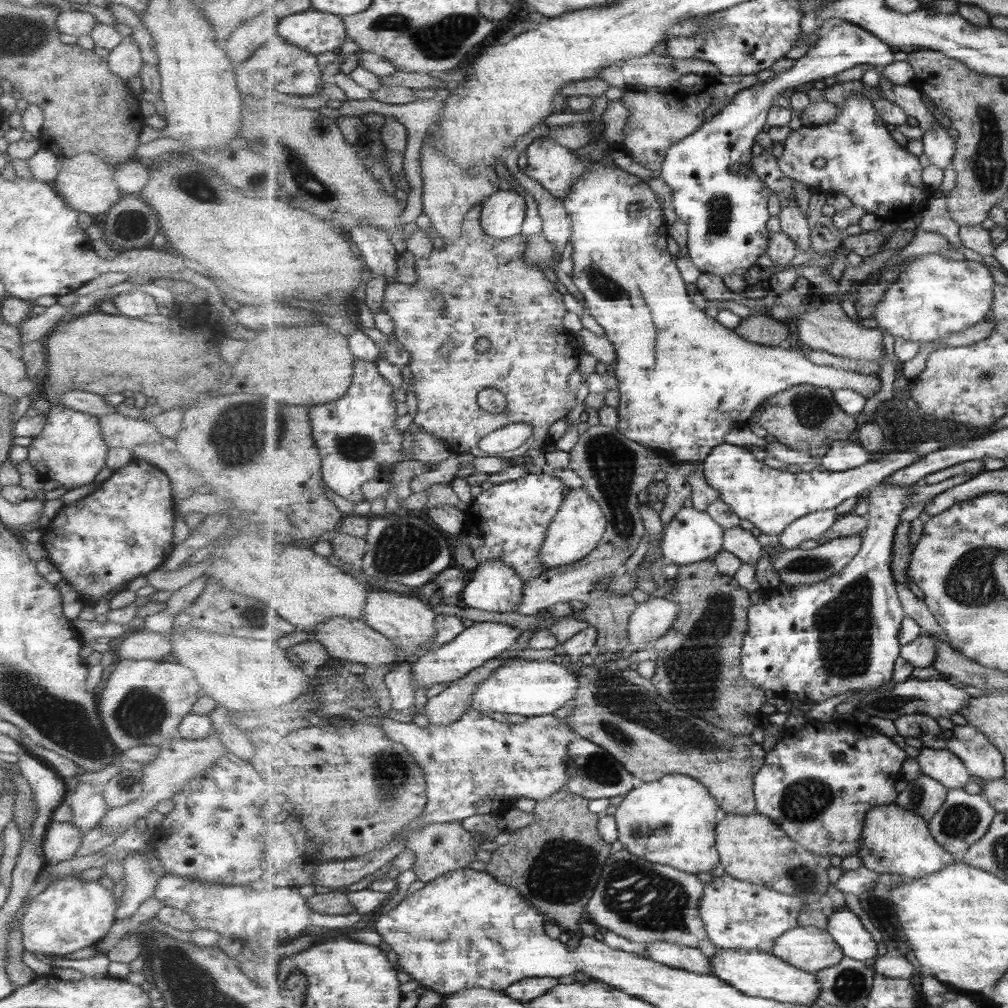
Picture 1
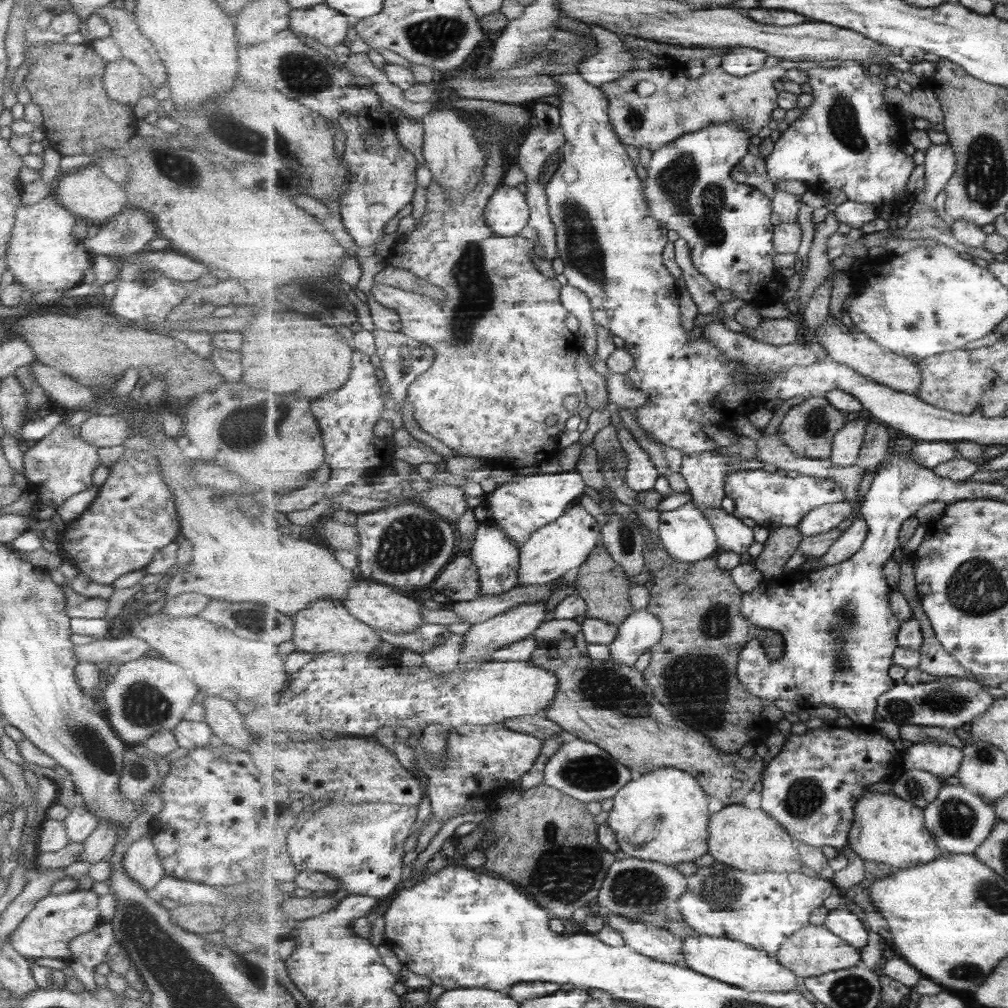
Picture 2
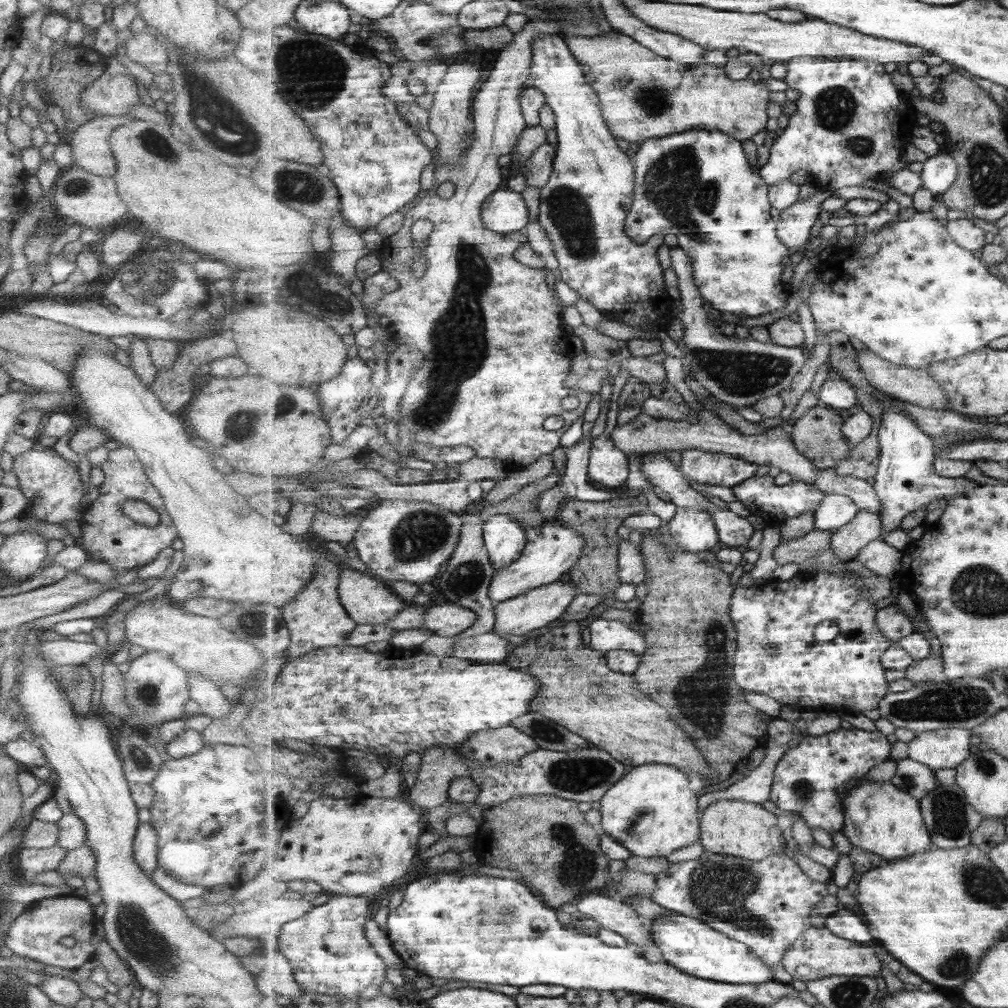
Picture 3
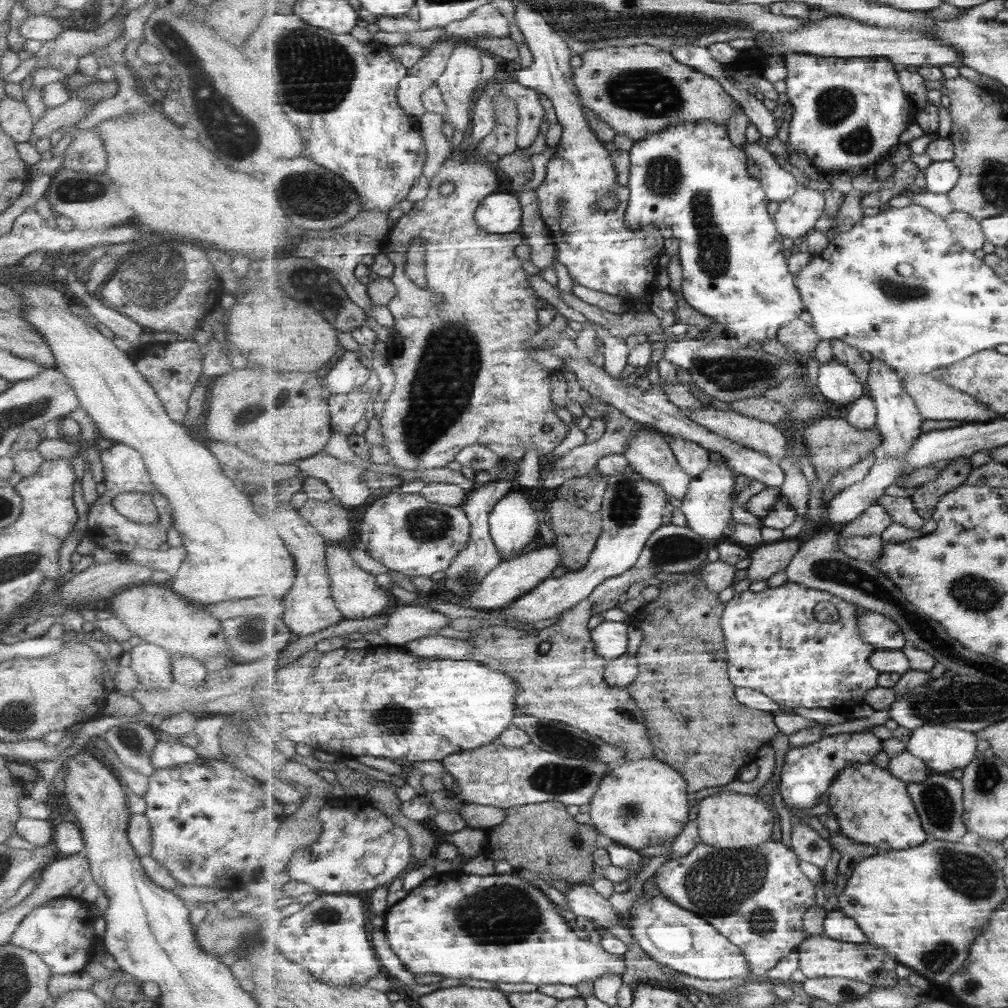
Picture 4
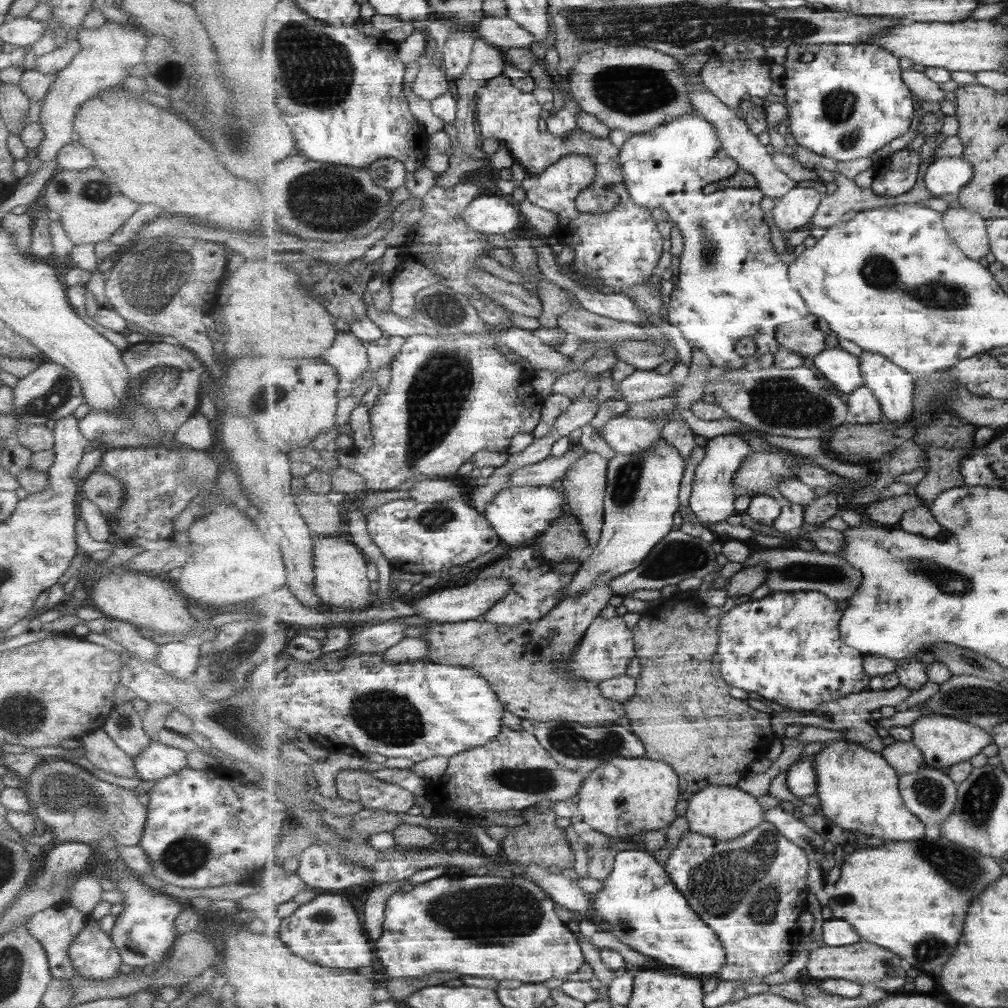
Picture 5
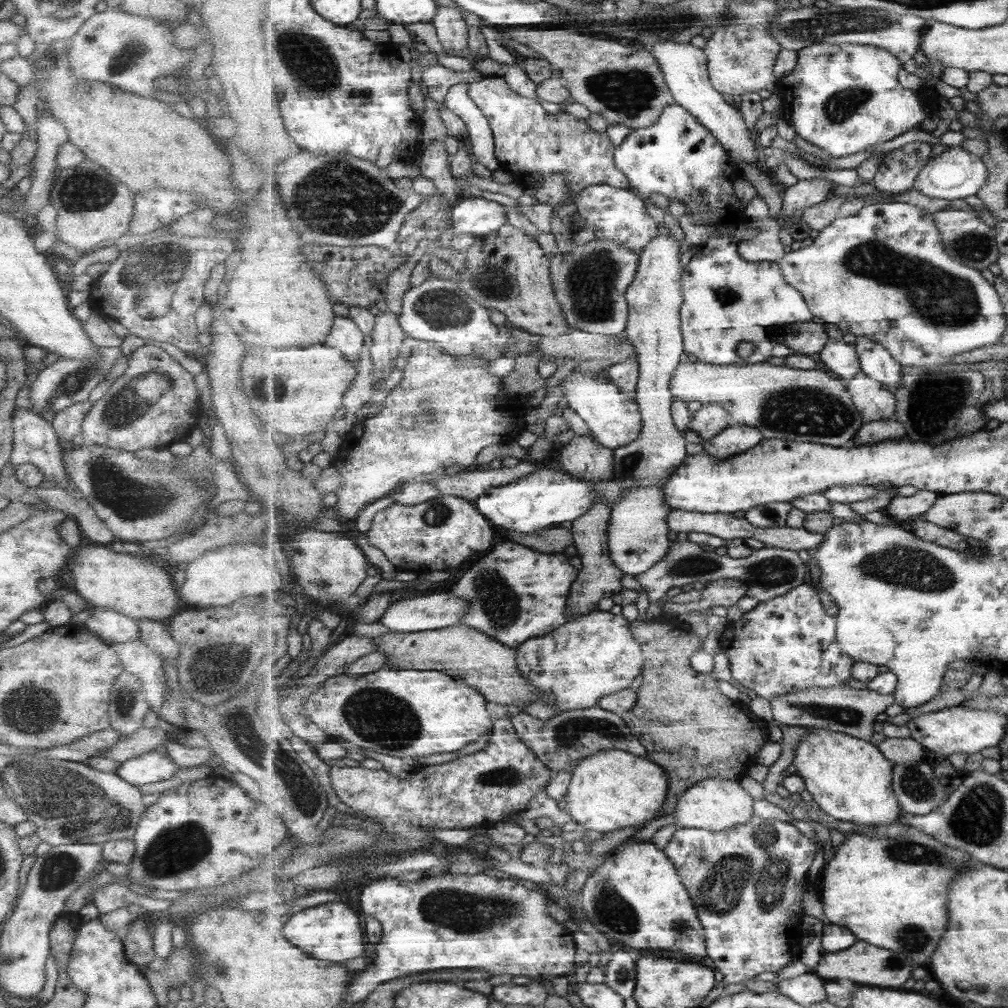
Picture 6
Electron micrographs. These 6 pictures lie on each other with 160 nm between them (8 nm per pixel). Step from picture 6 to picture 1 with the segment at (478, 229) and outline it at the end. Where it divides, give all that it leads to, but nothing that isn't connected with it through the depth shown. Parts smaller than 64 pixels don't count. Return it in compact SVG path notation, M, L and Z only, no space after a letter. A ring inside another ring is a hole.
M497 191L482 203L482 227L489 236L513 240L525 220L525 198L516 191Z

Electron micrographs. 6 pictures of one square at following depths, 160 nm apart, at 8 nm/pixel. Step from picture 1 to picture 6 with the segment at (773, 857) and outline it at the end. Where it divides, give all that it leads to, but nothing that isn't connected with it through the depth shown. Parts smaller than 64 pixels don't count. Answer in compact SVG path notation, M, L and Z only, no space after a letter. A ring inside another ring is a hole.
M703 780L689 787L689 791L679 796L675 810L676 828L703 828L713 832L729 830L738 824L747 824L755 818L753 796L735 780Z

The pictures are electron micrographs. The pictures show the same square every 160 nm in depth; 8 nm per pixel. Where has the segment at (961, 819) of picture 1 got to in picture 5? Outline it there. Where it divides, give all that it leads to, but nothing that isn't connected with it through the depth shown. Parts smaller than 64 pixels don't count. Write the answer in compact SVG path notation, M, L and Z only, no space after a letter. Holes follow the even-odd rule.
M923 766L919 771L901 775L899 778L901 790L906 808L918 816L927 828L941 826L955 811L958 802L958 784L951 780L946 770Z

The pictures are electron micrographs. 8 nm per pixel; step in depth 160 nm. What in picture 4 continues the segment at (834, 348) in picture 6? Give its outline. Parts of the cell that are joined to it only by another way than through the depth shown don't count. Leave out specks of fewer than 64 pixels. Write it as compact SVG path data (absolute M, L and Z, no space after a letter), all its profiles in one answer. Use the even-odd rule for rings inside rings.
M835 358L819 368L817 386L819 393L835 405L854 403L866 391L851 368Z

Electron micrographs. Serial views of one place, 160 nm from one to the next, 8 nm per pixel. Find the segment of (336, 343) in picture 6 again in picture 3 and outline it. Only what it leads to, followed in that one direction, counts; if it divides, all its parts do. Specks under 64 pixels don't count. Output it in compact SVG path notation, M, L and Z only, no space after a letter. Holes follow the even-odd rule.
M359 356L347 360L345 369L339 377L333 380L327 380L319 384L318 397L322 402L322 408L331 428L333 443L341 445L345 440L351 437L351 434L361 427L363 417L359 415L358 408L364 404L364 400L373 400L374 393L371 385L371 376L373 376L372 363L361 360Z

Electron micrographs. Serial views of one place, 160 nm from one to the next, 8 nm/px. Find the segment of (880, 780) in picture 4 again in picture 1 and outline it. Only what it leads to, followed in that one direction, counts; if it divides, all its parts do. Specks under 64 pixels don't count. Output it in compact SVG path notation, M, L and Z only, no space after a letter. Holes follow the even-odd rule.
M896 803L875 807L867 813L858 855L867 868L880 874L900 874L907 882L935 874L955 864L953 853L943 848L932 836L929 821Z

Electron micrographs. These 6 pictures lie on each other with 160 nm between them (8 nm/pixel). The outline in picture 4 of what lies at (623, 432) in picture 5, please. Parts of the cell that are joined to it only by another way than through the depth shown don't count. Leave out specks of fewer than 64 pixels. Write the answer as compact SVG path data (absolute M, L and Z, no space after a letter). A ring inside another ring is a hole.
M641 429L639 433L635 433L629 439L629 447L626 448L624 455L629 459L630 467L638 472L645 480L656 482L662 489L680 501L685 500L685 496L689 492L692 475L687 474L680 465L676 454L670 447L670 444L665 441L665 436L651 429Z

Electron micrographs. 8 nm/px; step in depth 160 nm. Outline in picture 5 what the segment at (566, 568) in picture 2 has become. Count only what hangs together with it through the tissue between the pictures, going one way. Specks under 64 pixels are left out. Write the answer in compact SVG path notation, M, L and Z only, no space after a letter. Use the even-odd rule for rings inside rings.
M489 578L489 580L473 580L460 587L434 592L430 595L422 595L410 602L412 614L428 618L429 625L432 623L458 623L468 620L483 619L483 616L495 606L502 598L505 598L511 591L514 584L507 578Z

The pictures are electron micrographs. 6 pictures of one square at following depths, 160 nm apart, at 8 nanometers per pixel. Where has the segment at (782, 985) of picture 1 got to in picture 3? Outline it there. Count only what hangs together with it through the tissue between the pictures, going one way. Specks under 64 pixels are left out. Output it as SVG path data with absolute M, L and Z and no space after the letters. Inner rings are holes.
M667 910L653 924L655 944L663 958L687 974L729 984L765 984L775 980L773 968L755 955L750 946L725 936L701 920Z

